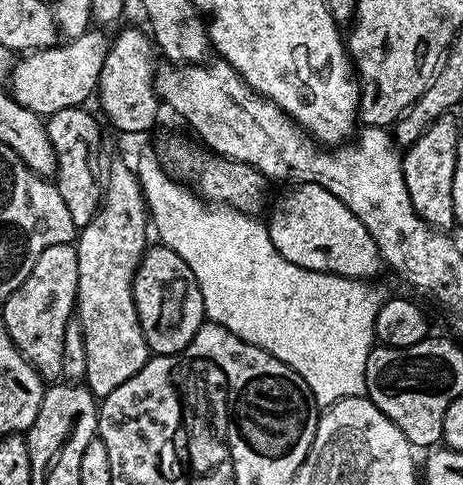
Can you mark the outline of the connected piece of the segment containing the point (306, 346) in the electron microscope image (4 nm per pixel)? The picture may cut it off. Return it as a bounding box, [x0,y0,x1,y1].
[133,151,385,407]

